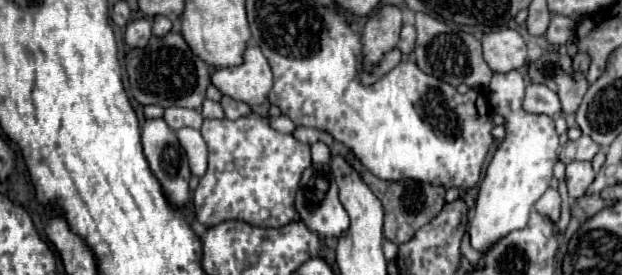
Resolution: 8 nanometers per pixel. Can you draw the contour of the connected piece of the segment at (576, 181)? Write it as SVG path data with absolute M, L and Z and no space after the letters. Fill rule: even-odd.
M572 161L566 165L566 185L568 185L568 195L578 199L586 195L586 189L594 181L594 169L590 161Z

